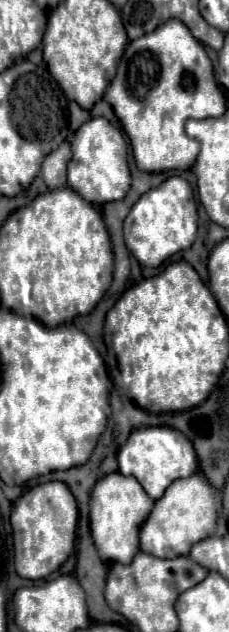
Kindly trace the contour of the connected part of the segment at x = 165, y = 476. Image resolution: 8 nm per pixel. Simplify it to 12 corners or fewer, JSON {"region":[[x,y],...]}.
{"region":[[175,428],[133,430],[119,472],[159,500],[197,472],[193,444]]}

